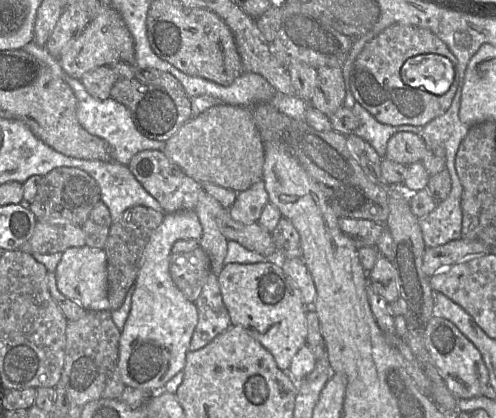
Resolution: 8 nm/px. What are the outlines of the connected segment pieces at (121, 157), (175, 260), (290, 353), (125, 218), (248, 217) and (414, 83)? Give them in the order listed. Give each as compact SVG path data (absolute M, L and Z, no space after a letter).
M34 41L22 47L24 51L44 62L52 73L63 79L72 89L77 99L77 120L79 124L91 135L97 136L104 140L110 150L113 161L128 165L131 158L143 150L163 150L165 142L149 139L141 134L135 127L128 109L121 103L112 98L104 100L92 97L85 89L80 80L68 76L59 63L59 59L53 57L45 47L37 45Z
M200 246L189 252L171 253L169 271L177 288L195 303L211 273L210 260Z
M278 259L255 264L227 264L217 275L223 304L232 326L253 337L274 359L279 370L288 372L291 360L306 344L306 312L297 287L284 275Z
M134 206L124 211L120 220L112 222L104 246L107 257L108 300L110 311L123 304L128 290L134 285L142 261L143 251L153 231L163 221L164 214L145 206Z
M259 180L247 190L237 193L236 200L228 212L234 221L242 224L256 223L268 202L264 182Z
M420 54L408 58L403 63L400 77L409 87L441 95L453 82L454 68L450 60L444 56Z

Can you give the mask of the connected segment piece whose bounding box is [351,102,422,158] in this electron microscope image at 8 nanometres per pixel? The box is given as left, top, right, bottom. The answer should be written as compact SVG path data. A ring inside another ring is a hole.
M355 102L351 110L359 119L359 126L353 133L368 142L381 158L385 157L387 142L396 132L422 134L422 127L419 126L382 124L358 102Z

